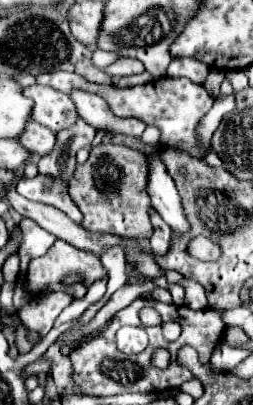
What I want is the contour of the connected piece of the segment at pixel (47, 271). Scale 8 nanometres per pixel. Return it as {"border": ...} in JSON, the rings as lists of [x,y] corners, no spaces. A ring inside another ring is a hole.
{"border":[[[56,240],[56,244],[52,244],[52,248],[44,256],[30,262],[26,278],[30,282],[34,296],[42,298],[50,282],[60,282],[60,278],[70,272],[82,274],[86,286],[106,276],[106,270],[102,268],[98,256],[80,252],[64,240]]]}

